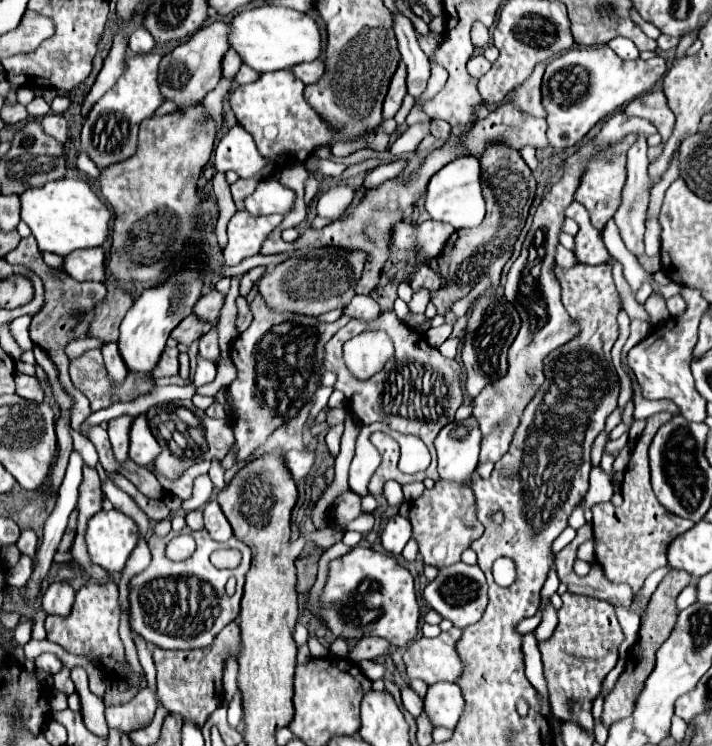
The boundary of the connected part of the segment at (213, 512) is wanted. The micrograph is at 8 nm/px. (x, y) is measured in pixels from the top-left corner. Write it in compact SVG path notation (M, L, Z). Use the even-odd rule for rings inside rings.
M212 499L206 509L204 509L204 523L206 523L206 531L210 533L210 537L214 537L216 541L228 541L234 533L232 527L228 523L228 519L224 517L220 505Z

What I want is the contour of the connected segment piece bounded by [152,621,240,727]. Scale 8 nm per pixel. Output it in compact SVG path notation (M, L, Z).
M232 621L226 625L214 643L204 649L192 651L166 651L154 647L154 663L158 671L158 699L160 703L174 713L180 713L184 721L196 721L200 727L206 723L210 713L222 703L224 689L222 689L222 675L224 663L230 655L240 653L240 627Z

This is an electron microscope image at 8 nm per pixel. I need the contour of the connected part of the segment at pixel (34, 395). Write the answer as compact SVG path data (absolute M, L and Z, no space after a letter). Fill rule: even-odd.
M16 375L16 393L24 399L40 403L44 399L44 389L36 375Z

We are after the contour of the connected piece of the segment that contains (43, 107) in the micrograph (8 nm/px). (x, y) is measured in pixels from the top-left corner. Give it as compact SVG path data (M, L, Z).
M34 97L34 101L26 107L32 117L44 117L50 113L50 105L42 97Z

